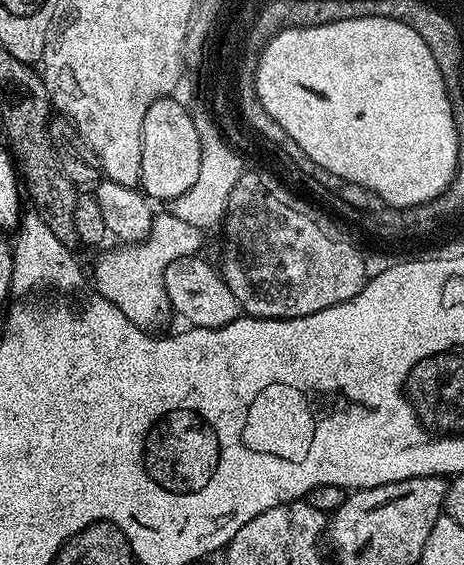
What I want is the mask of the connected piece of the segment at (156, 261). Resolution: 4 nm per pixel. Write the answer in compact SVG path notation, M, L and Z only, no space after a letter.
M168 212L159 213L152 219L150 234L145 240L138 244L117 244L115 248L105 251L95 264L95 284L94 289L99 295L106 298L107 301L117 306L119 310L134 325L137 325L143 331L156 331L156 326L165 325L170 316L173 316L173 309L168 300L168 295L165 294L164 274L165 269L170 262L177 261L178 258L189 257L196 255L201 249L202 229L188 224Z

